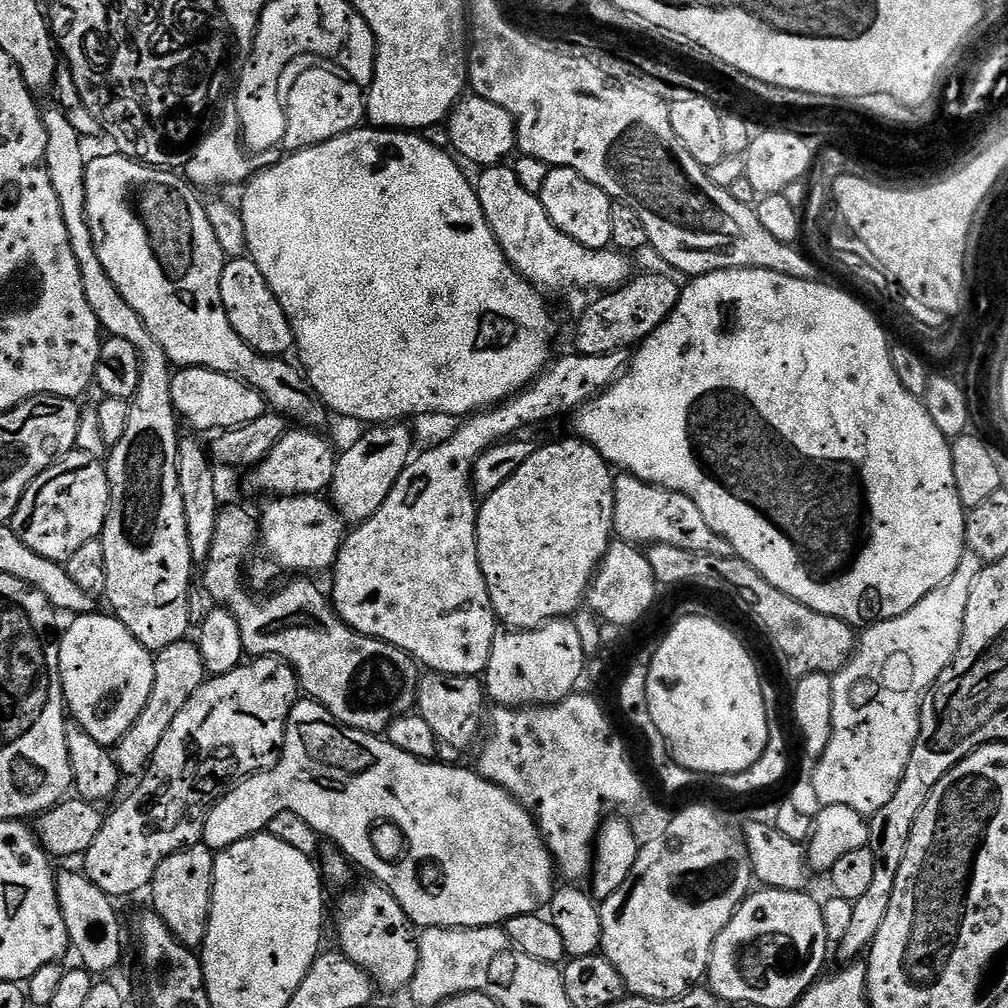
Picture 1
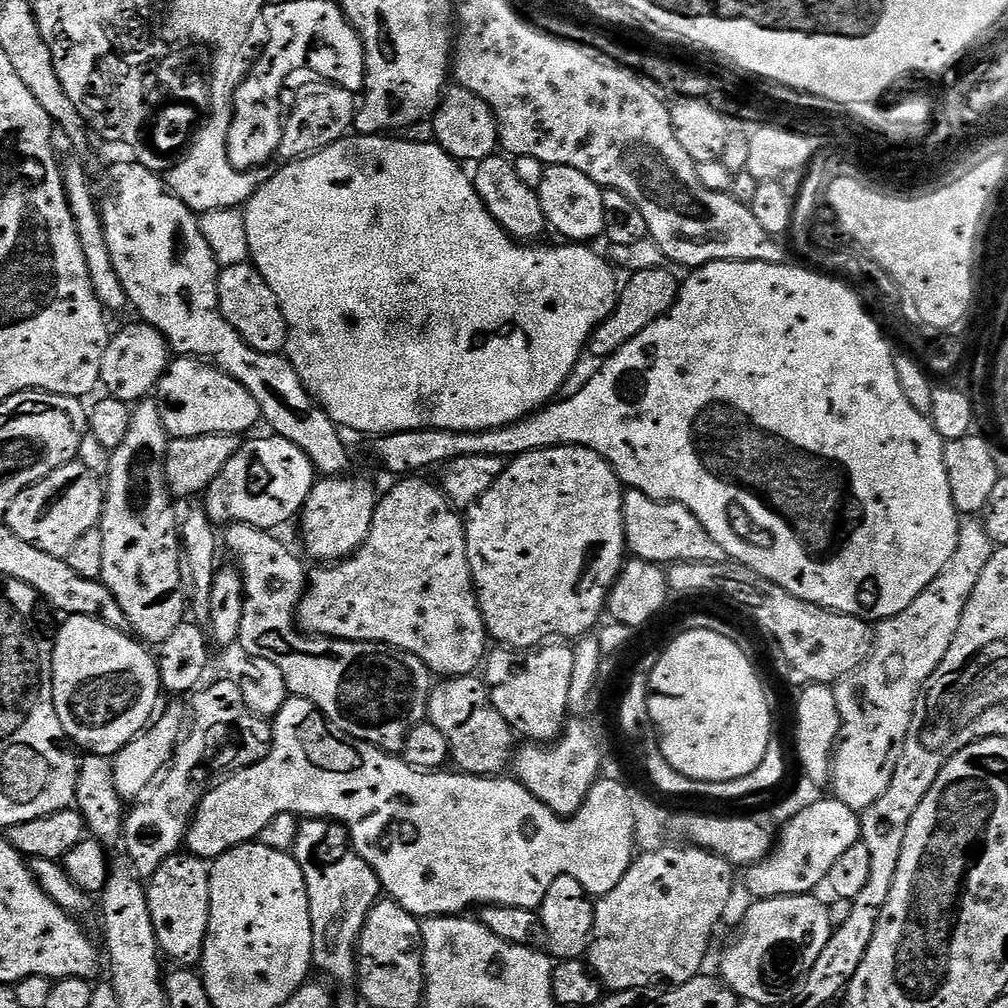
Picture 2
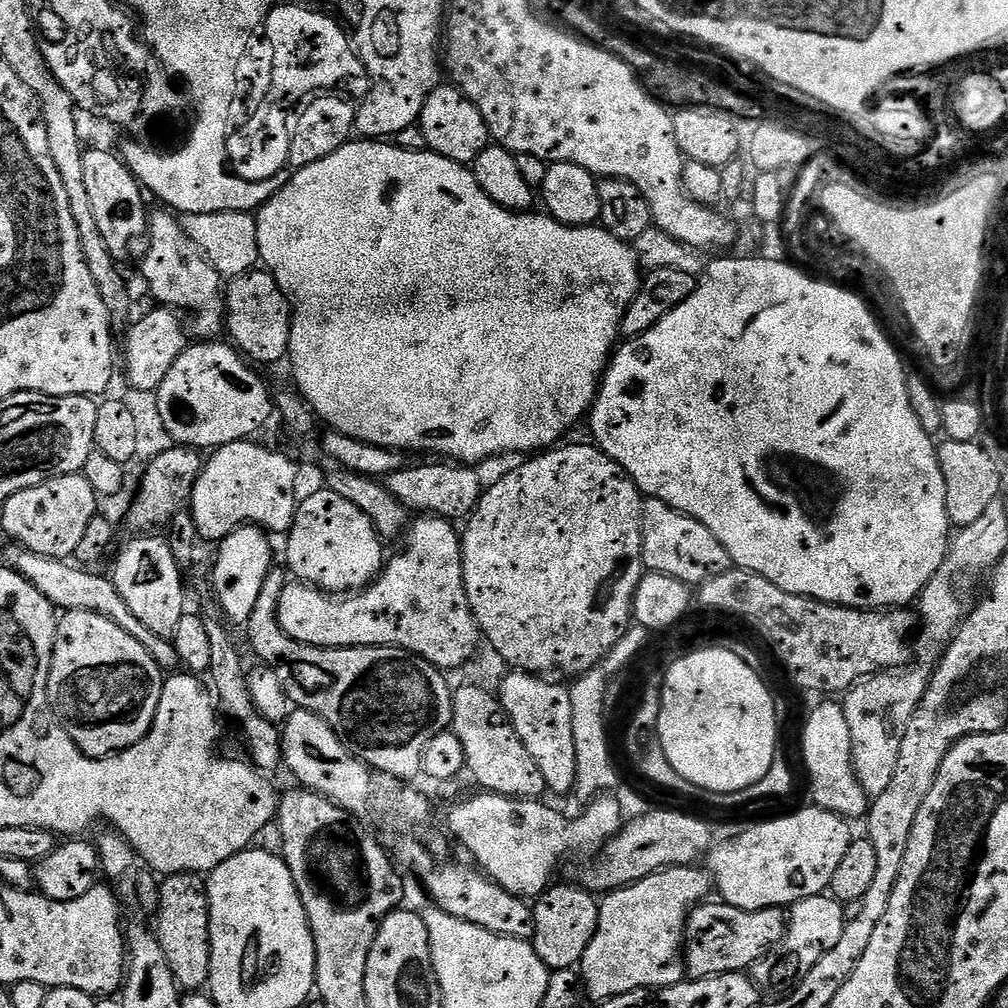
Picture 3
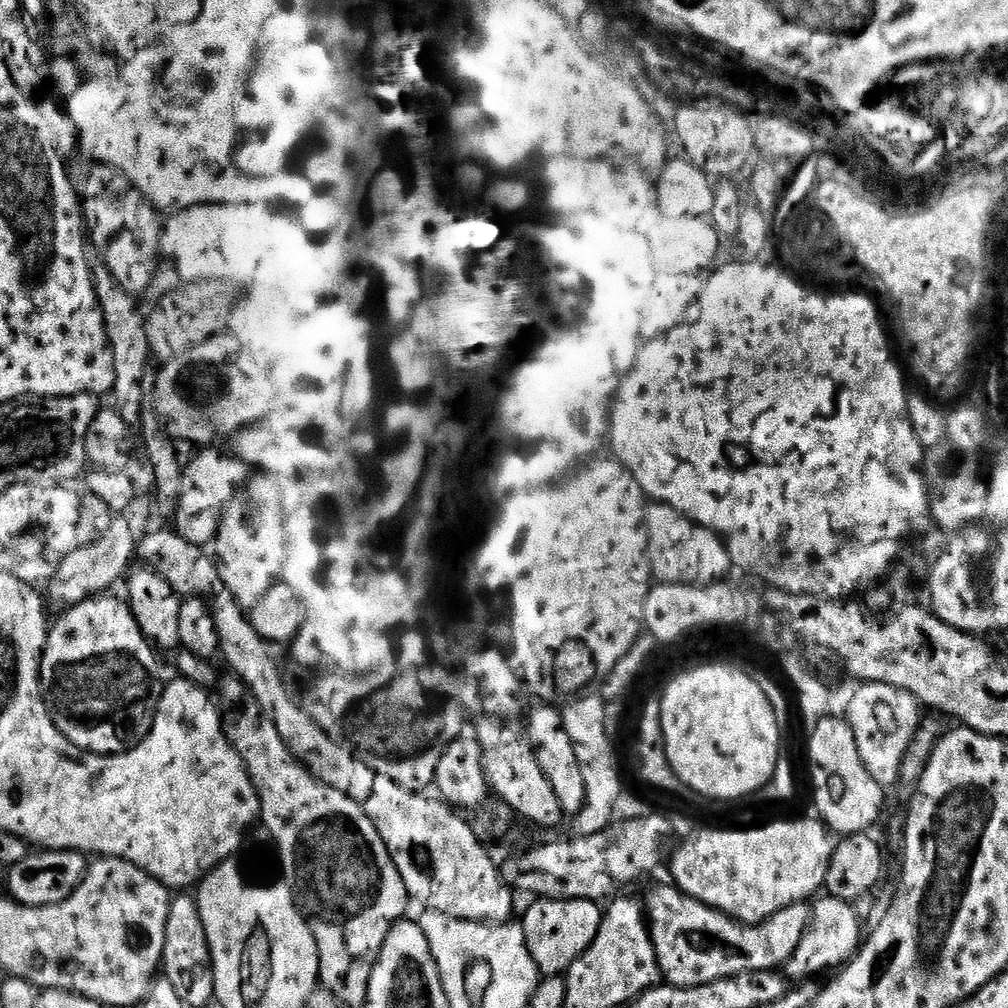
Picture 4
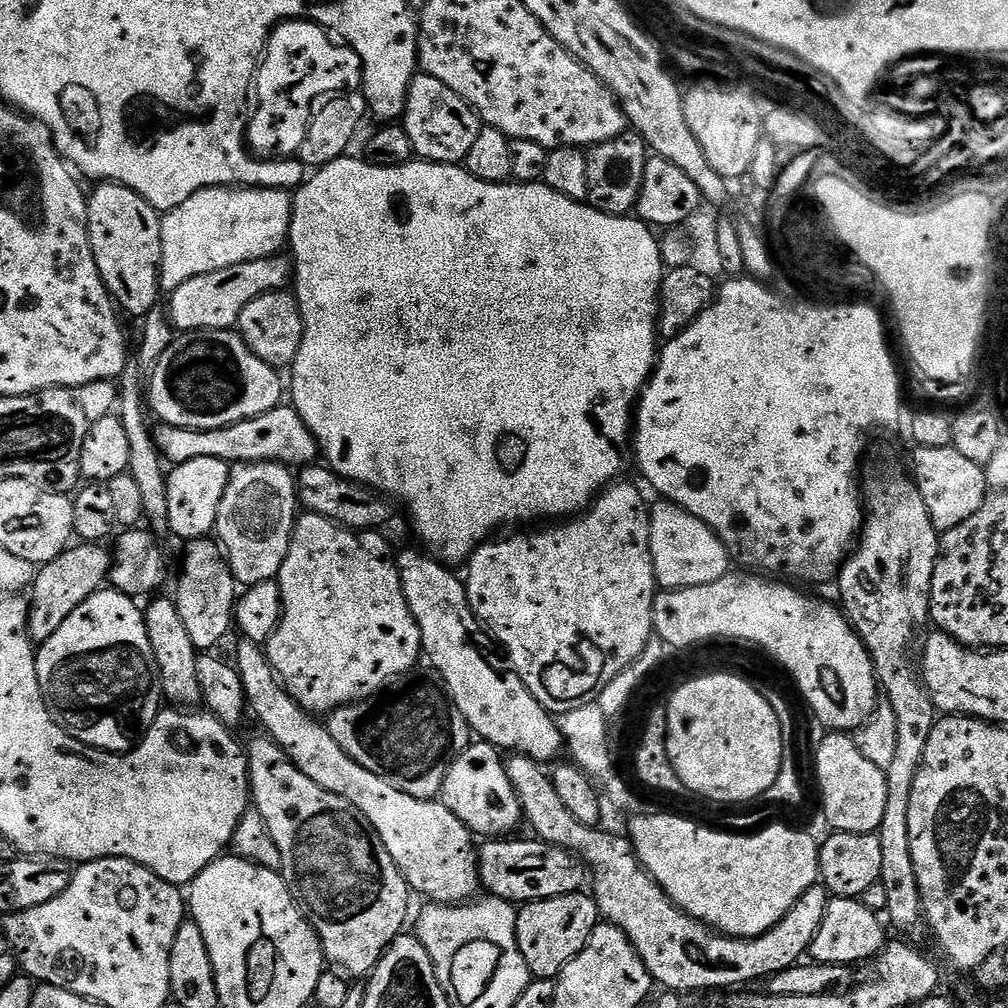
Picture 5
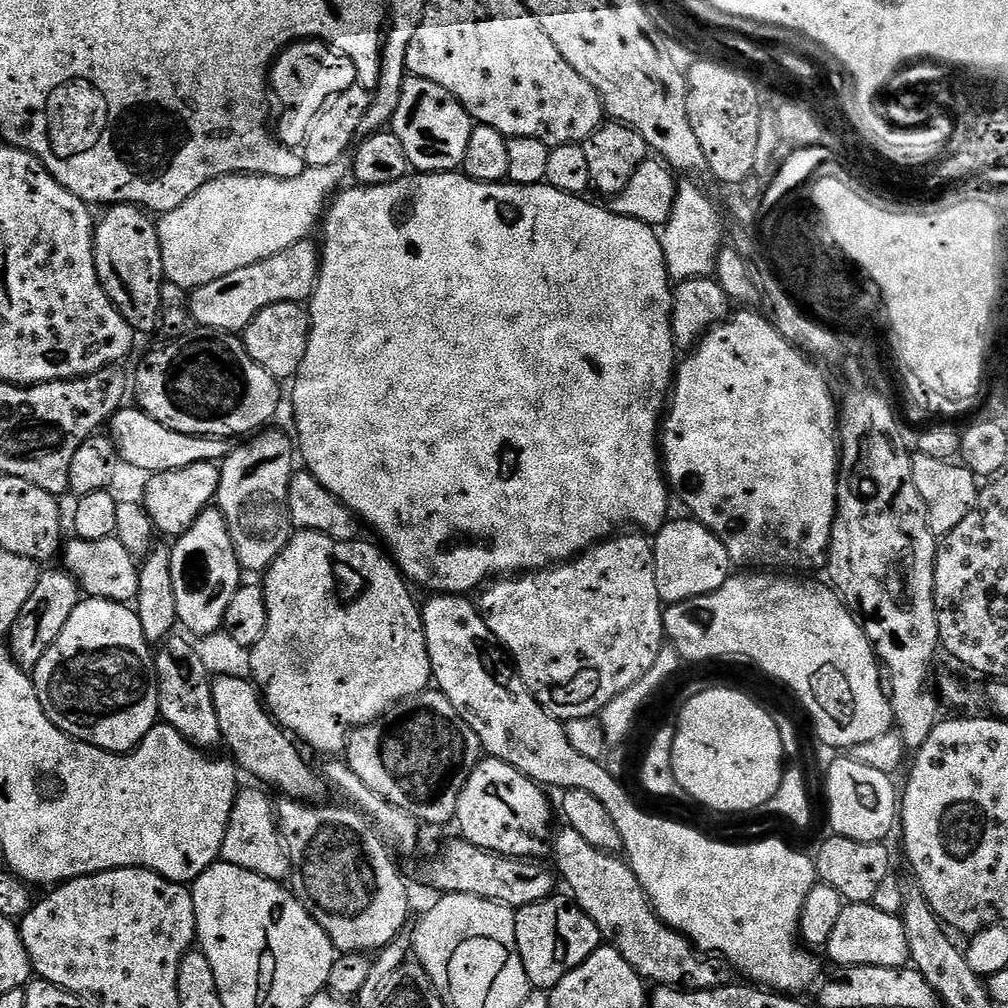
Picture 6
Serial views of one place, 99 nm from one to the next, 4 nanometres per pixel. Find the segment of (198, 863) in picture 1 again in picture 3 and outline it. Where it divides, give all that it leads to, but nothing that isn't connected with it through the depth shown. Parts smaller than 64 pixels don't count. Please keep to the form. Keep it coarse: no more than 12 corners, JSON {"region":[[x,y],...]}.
{"region":[[165,876],[154,931],[181,989],[212,969],[208,885]]}

